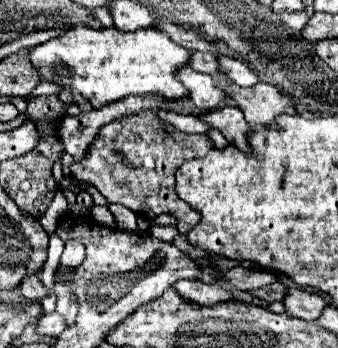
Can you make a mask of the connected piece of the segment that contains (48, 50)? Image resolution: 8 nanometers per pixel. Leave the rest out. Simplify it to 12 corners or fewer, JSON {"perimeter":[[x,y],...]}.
{"perimeter":[[75,26],[31,50],[95,110],[189,96],[191,52],[163,30]]}

